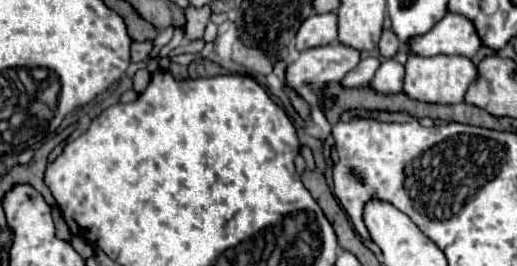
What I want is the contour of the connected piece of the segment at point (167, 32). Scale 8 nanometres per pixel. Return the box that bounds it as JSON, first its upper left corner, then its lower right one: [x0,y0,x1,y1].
[149,27,173,57]

